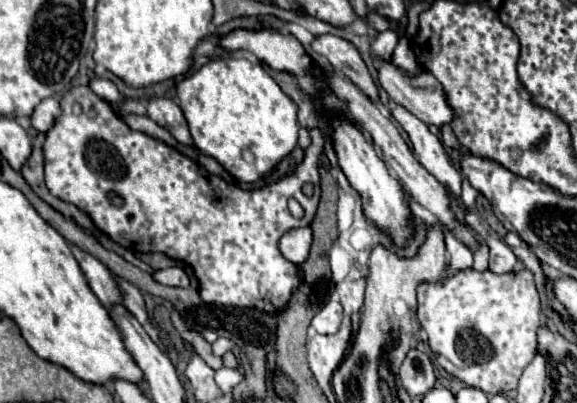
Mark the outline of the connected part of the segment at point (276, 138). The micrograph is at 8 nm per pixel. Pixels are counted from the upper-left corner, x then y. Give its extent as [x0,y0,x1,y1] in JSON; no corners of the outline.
[176,56,298,182]

